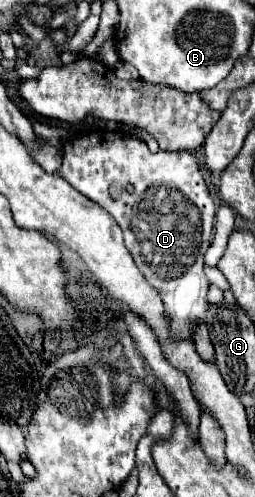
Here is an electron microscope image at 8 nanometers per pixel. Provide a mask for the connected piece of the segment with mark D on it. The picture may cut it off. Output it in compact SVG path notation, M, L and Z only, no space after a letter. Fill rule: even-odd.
M91 132L87 136L73 138L63 146L63 166L57 172L75 190L85 194L89 200L97 202L105 212L109 212L123 230L125 246L131 252L137 268L143 272L147 282L159 290L165 310L171 316L171 336L191 338L191 330L197 320L207 314L207 288L209 282L203 272L203 256L211 244L211 230L215 222L215 202L209 194L205 178L201 174L201 162L197 152L187 150L159 150L151 154L147 144L129 132ZM109 186L121 186L121 194L113 200L109 196Z

